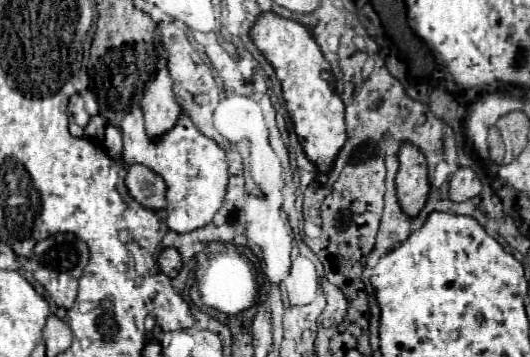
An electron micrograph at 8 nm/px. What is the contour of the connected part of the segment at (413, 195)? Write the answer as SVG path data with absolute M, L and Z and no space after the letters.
M403 143L399 147L399 171L395 179L397 199L401 209L415 217L427 201L429 183L427 183L427 159L425 155L411 143Z

